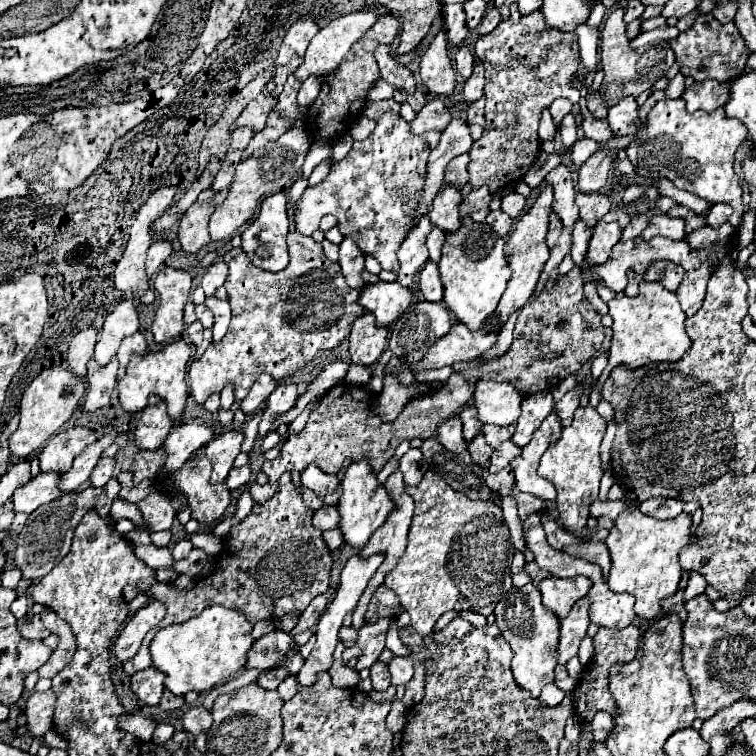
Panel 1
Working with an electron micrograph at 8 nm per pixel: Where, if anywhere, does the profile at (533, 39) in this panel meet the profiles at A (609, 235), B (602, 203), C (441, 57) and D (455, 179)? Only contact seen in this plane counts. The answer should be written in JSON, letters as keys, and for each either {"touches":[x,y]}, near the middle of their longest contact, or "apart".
{"A":"apart","B":"apart","C":"apart","D":{"touches":[467,166]}}

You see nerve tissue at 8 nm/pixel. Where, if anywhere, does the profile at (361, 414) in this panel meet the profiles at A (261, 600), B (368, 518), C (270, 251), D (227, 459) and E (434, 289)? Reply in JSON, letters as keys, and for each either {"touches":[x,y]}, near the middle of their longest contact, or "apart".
{"A":{"touches":[283,473]},"B":{"touches":[367,463]},"C":"apart","D":"apart","E":"apart"}

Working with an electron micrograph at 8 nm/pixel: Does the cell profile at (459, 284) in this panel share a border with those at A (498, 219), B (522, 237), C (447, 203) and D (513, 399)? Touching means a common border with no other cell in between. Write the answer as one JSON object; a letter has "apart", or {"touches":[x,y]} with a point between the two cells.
{"A":{"touches":[494,230]},"B":{"touches":[510,275]},"C":{"touches":[456,230]},"D":"apart"}

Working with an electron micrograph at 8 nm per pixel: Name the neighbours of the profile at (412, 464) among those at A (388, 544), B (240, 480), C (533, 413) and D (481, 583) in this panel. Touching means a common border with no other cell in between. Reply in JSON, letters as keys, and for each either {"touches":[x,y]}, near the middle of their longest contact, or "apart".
{"A":{"touches":[402,476]},"B":"apart","C":"apart","D":{"touches":[419,482]}}

